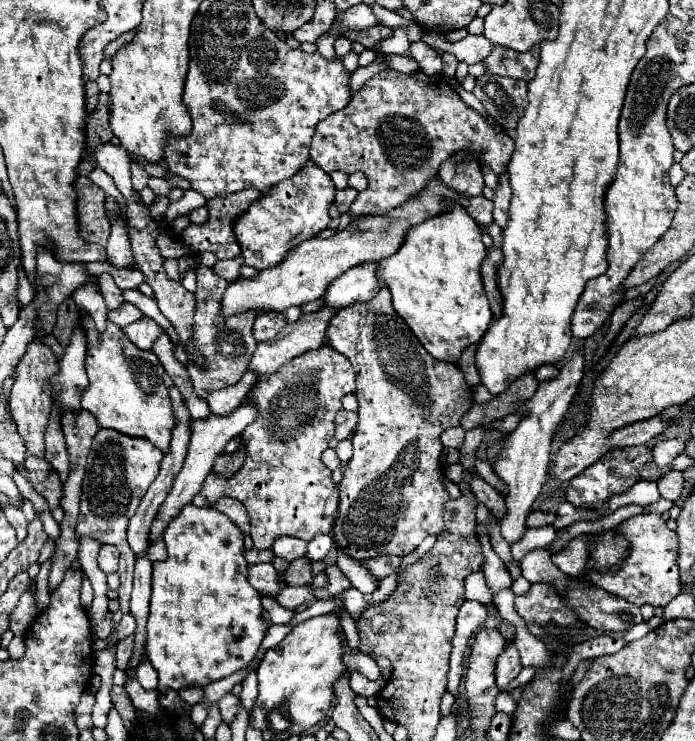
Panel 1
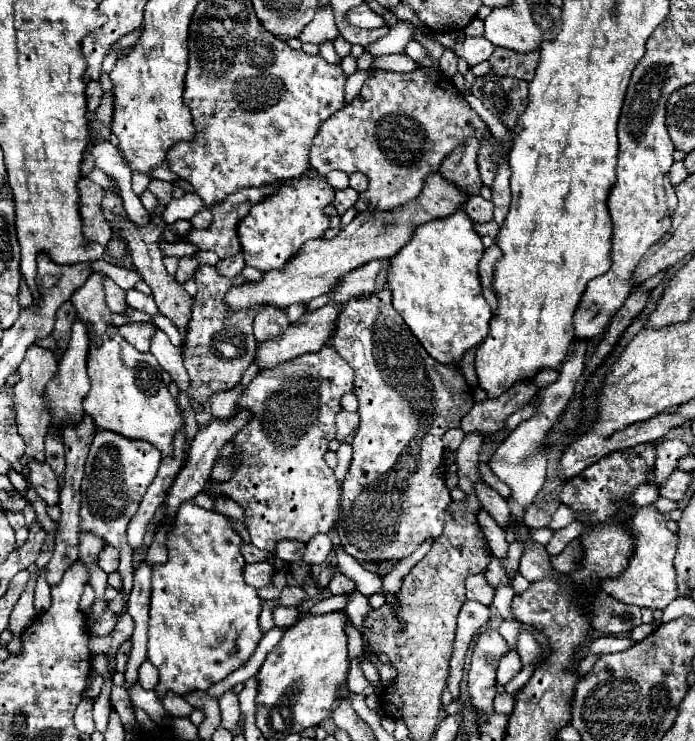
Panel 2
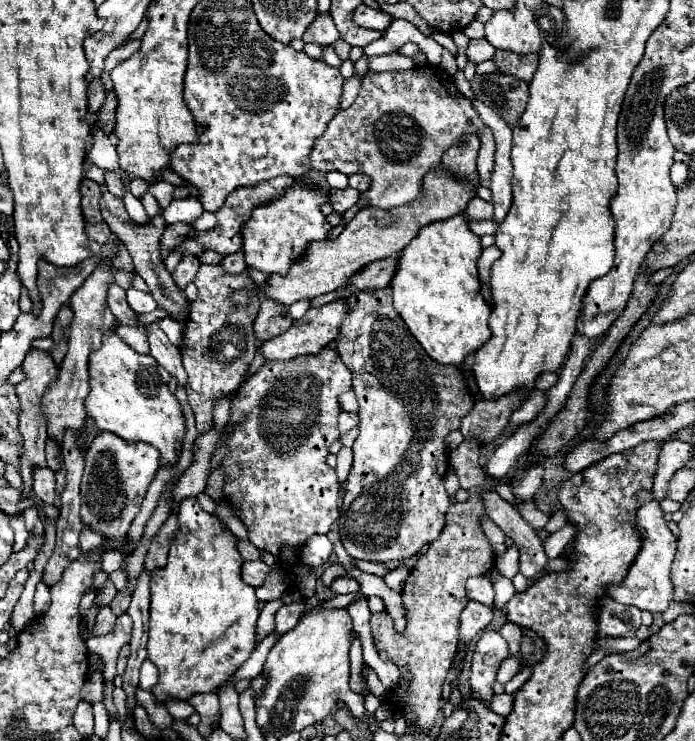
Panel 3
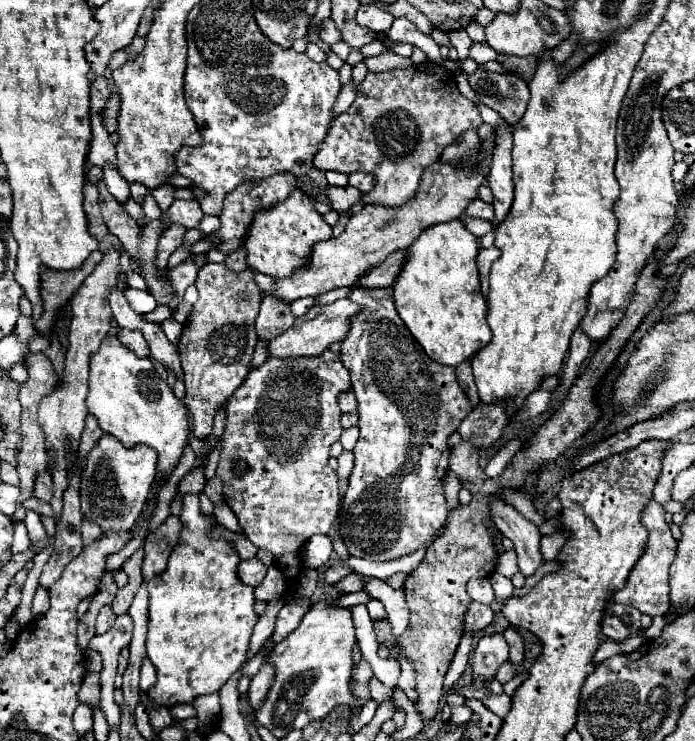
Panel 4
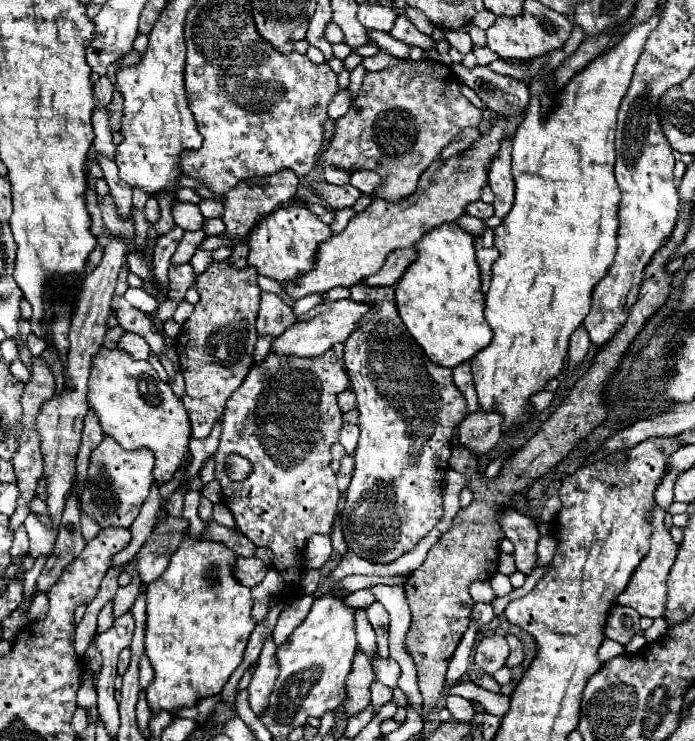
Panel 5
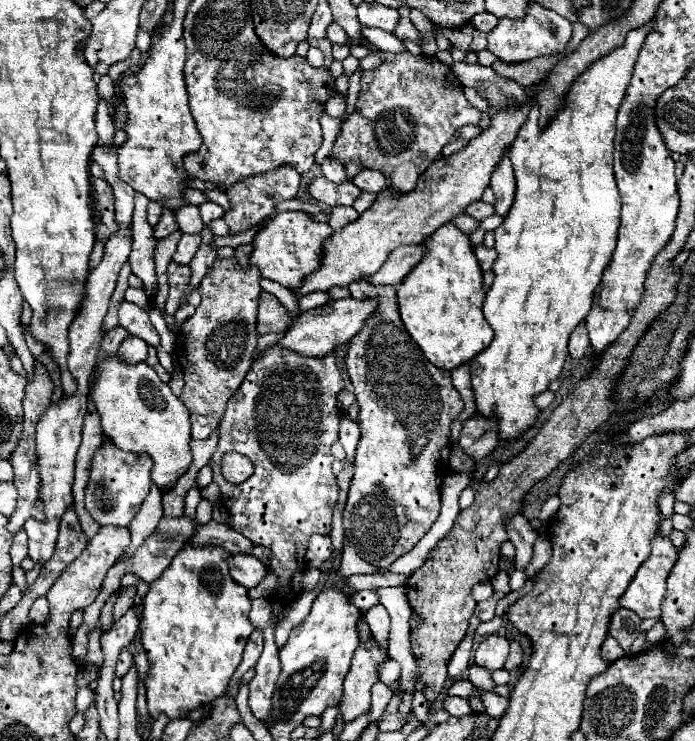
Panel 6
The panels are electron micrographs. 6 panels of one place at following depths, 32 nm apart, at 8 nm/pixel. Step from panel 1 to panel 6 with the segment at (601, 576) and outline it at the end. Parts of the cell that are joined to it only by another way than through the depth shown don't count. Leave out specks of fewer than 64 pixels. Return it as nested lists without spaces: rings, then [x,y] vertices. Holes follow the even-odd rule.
[[[658,514],[658,518],[660,518],[660,522],[658,522],[658,532],[656,532],[656,536],[652,540],[652,552],[642,562],[642,566],[638,568],[638,572],[632,578],[628,590],[620,596],[620,606],[634,610],[640,618],[660,618],[660,614],[662,614],[662,600],[666,596],[666,578],[668,578],[676,558],[678,558],[678,552],[676,552],[672,540],[668,536],[664,536],[662,530],[660,530],[660,524],[662,524],[664,516]]]

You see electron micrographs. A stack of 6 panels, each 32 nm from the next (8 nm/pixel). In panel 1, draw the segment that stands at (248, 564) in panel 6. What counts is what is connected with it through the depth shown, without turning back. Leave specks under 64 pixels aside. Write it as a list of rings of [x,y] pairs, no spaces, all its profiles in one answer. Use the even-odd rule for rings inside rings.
[[[254,564],[248,572],[248,582],[262,594],[280,594],[280,590],[286,586],[272,564]]]

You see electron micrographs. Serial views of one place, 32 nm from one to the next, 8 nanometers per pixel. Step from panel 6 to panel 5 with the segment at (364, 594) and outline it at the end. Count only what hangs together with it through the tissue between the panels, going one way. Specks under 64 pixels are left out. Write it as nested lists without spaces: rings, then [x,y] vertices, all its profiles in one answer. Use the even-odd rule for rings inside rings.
[[[358,590],[358,592],[348,594],[348,596],[342,598],[342,602],[344,602],[346,606],[350,606],[350,608],[368,608],[374,600],[376,600],[376,598],[372,596],[370,590]]]

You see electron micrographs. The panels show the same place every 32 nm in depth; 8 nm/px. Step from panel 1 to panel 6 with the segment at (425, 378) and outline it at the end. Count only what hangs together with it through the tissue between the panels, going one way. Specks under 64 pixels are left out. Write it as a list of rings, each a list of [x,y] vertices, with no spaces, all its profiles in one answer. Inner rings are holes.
[[[358,280],[356,284],[350,284],[350,292],[356,300],[378,300],[378,308],[366,318],[364,328],[346,344],[344,364],[360,406],[358,424],[362,436],[356,448],[348,502],[342,512],[344,534],[360,558],[386,568],[402,554],[410,552],[440,516],[440,486],[448,474],[450,458],[450,426],[460,418],[464,400],[452,386],[450,372],[430,364],[404,328],[398,314],[394,286],[372,286],[368,280]]]

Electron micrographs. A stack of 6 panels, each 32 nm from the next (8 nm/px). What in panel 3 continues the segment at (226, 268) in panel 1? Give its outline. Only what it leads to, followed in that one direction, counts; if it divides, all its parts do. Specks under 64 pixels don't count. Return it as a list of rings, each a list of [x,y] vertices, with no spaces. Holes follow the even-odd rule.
[[[240,250],[240,252],[236,252],[234,256],[226,256],[226,258],[220,262],[220,266],[222,266],[222,270],[224,270],[226,274],[238,274],[238,272],[244,272],[244,268],[246,268],[244,252]]]

